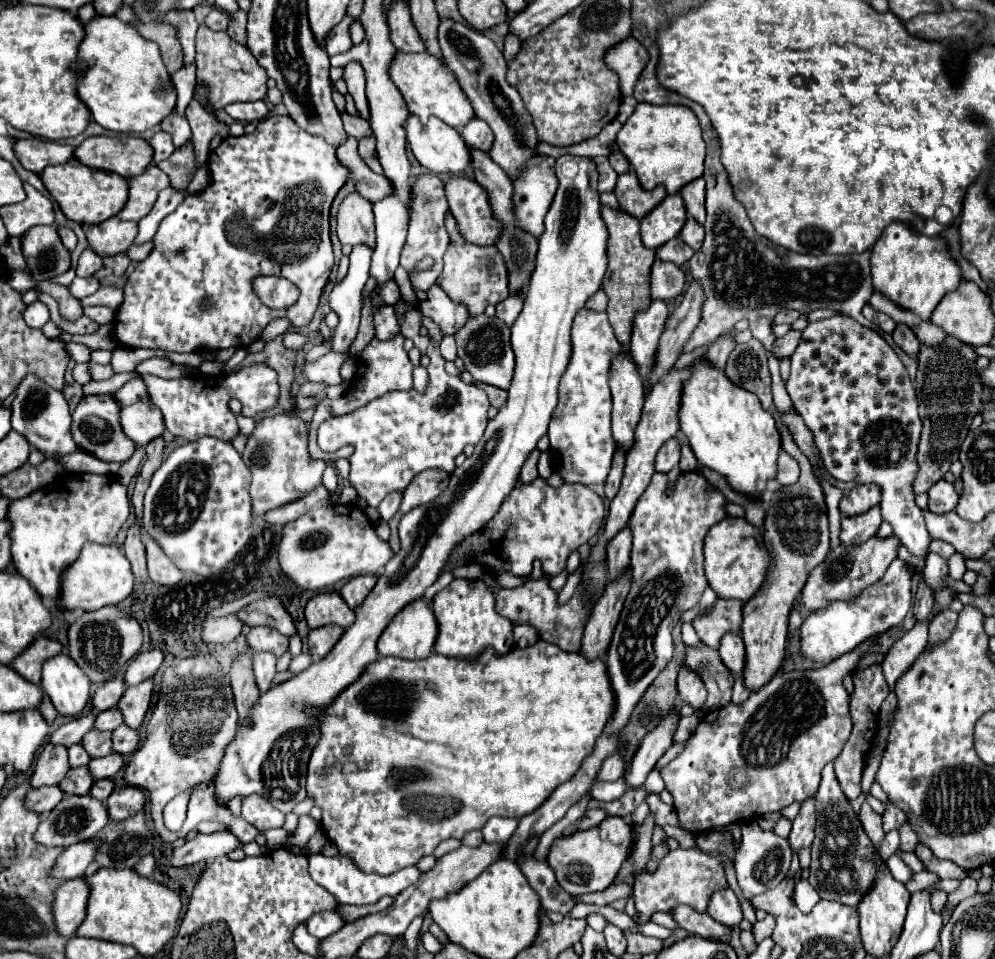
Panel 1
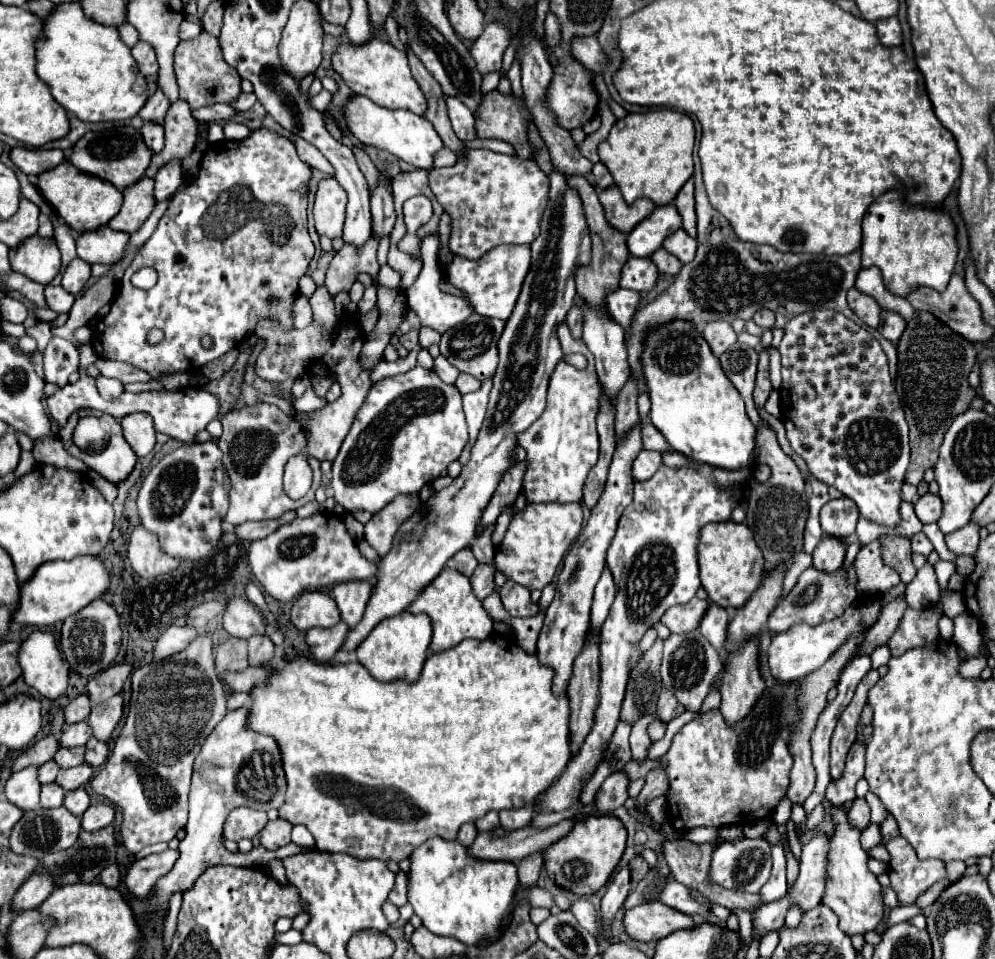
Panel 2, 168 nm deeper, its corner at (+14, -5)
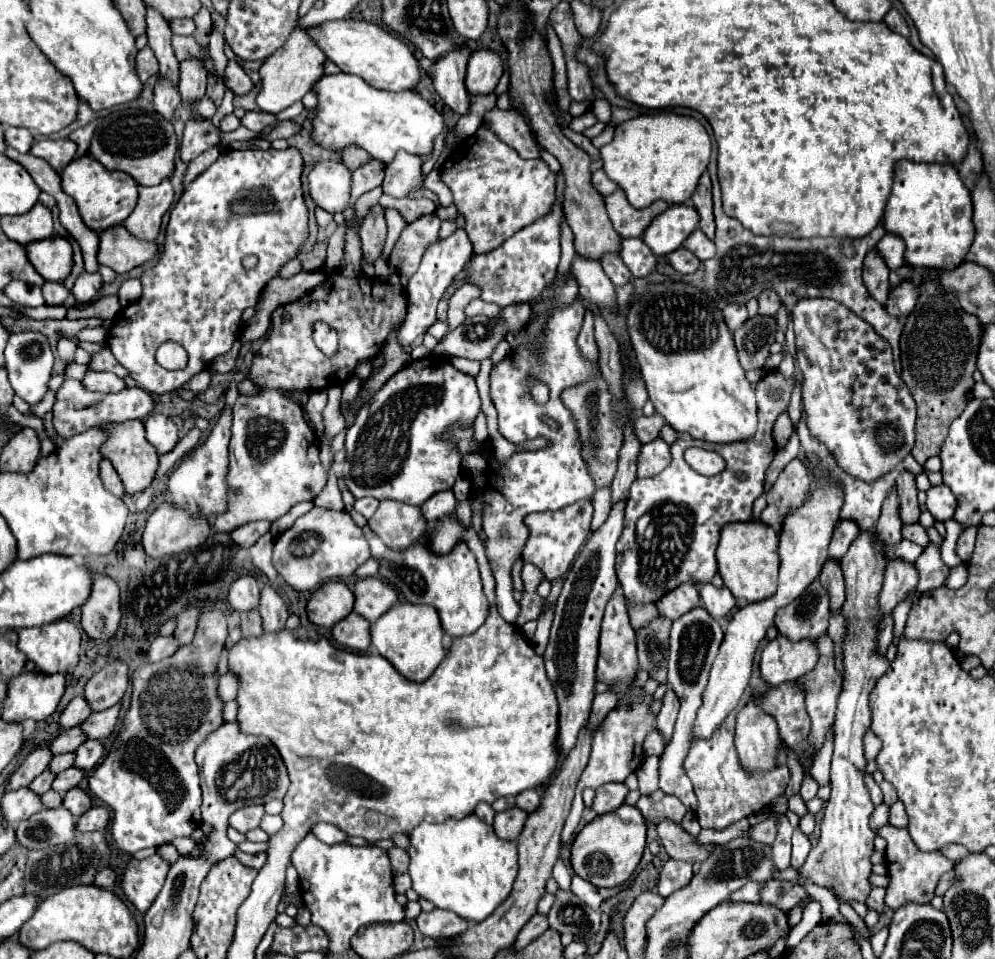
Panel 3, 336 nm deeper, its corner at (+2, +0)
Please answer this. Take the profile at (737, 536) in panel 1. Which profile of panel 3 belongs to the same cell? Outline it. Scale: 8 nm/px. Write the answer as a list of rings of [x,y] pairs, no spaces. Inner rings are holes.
[[[750,520],[750,522],[732,522],[726,524],[720,532],[720,544],[716,550],[718,574],[724,580],[724,586],[740,602],[760,602],[776,592],[778,578],[778,534],[772,526]]]

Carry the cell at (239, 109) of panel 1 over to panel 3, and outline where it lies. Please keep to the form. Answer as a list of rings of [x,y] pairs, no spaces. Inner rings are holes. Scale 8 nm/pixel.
[[[204,96],[194,108],[196,108],[196,112],[200,112],[204,118],[212,118],[212,116],[216,114],[216,110],[218,110],[218,108],[214,106],[214,102],[212,102],[208,96]]]

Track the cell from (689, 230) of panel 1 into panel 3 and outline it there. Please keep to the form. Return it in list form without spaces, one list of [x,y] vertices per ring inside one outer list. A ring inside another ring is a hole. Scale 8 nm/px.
[[[700,228],[696,232],[692,232],[692,236],[688,236],[688,240],[684,240],[682,246],[688,248],[692,254],[696,254],[696,258],[700,258],[702,262],[708,260],[708,258],[712,258],[714,252],[716,252],[714,242],[710,238],[706,238]]]

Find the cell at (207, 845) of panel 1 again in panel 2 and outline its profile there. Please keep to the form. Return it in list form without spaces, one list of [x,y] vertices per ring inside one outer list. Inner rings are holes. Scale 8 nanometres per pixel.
[[[166,849],[164,853],[158,855],[148,855],[144,859],[134,861],[124,877],[126,889],[136,897],[142,899],[148,895],[148,891],[154,887],[154,883],[172,869],[172,865],[176,863],[178,851]]]

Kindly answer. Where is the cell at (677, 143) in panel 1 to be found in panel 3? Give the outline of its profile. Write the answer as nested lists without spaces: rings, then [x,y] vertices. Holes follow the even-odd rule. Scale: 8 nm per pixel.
[[[674,112],[642,114],[616,126],[614,140],[600,148],[604,170],[628,196],[634,208],[644,208],[656,200],[668,204],[688,202],[700,174],[708,168],[710,138],[704,126],[692,116]]]

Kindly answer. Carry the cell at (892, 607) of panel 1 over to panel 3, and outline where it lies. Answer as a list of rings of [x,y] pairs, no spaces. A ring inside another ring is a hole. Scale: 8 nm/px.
[[[776,636],[762,650],[760,672],[768,684],[778,686],[788,680],[798,680],[804,672],[810,672],[816,666],[818,656],[816,640],[792,642],[786,636]]]

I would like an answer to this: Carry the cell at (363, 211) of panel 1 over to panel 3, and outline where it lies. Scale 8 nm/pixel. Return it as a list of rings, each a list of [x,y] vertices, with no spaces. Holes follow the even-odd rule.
[[[318,162],[308,174],[314,202],[330,214],[342,214],[350,204],[350,176],[342,162]]]

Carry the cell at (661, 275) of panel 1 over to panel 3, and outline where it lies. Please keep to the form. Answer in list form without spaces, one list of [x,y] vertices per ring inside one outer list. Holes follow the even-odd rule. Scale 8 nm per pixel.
[[[626,238],[622,242],[620,258],[628,266],[628,270],[634,274],[634,278],[644,278],[656,270],[656,256],[652,250],[642,242],[642,238]]]

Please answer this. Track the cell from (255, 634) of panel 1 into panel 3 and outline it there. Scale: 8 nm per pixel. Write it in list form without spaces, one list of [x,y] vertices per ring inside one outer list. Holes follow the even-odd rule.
[[[242,576],[230,586],[228,602],[238,612],[250,612],[260,604],[260,584],[252,576]]]

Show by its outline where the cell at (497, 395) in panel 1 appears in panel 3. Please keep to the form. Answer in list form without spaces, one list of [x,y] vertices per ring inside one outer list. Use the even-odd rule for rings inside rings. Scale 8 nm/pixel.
[[[452,358],[452,364],[462,370],[464,374],[470,374],[470,376],[478,376],[480,372],[480,362],[472,362],[472,360],[464,360],[464,358]]]

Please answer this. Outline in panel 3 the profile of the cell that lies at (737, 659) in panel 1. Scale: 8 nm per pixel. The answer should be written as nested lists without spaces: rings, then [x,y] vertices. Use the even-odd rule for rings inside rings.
[[[696,584],[700,590],[702,606],[708,610],[708,614],[720,622],[724,622],[724,616],[728,616],[736,606],[736,598],[730,594],[728,588],[714,588],[712,584]]]

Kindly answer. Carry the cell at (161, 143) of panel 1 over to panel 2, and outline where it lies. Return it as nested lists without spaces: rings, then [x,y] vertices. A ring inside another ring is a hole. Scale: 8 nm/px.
[[[146,123],[142,125],[142,137],[146,141],[146,145],[150,145],[150,149],[154,153],[158,153],[164,147],[164,127],[158,123]]]

